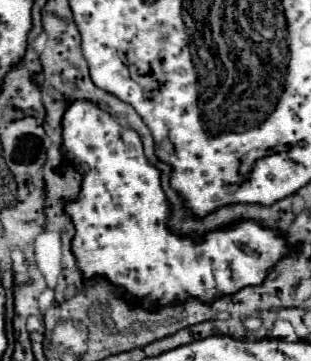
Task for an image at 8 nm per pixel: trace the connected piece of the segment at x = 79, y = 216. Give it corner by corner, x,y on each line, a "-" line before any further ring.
73,100
73,102
67,106
67,110
65,110
63,118
61,118
61,138
63,138
63,146
61,146
61,150
63,150
61,166
75,166
75,168
81,168
81,190
79,190
77,198
65,202
65,208
63,208
65,214
69,214
73,226
75,226
75,236
73,236
73,240
71,240
71,252
73,252
73,256
75,256
75,260
77,260
77,268
79,268
83,280
91,280
91,278
97,278
97,276
99,276
99,278
105,278
111,286
123,288
123,290
125,290
125,292
123,292
123,298
125,298
127,302
131,302
131,304
139,304
139,306
145,308
145,310
153,310
155,306
167,306
167,304
173,304
173,302
187,302
187,298
195,298
195,300
201,300
201,302
205,302
205,304
207,304
207,302
215,302
217,298
227,296
227,294
235,294
235,292
239,292
239,290
245,288
245,286
259,286
259,284
263,284
265,278
267,278
267,274
269,274
269,270
275,268
275,264
277,264
279,260
283,260
285,256
289,256
291,252
295,252
295,246
289,244
287,236
283,236
277,228
267,228
267,226
263,226
263,224
257,222
257,220
237,220
237,222
229,224
229,226
223,228
223,230
205,232
205,234
201,236
201,240
193,240
191,236
173,234
171,228
167,226
167,220
169,220
169,216
171,216
171,204
169,204
169,200
167,200
167,196
165,196
165,192
163,192
163,188
161,188
161,170
155,168
153,164
149,164
147,156
143,154
141,136
139,136
133,128
117,124
117,122
113,120
111,114
107,114
105,110
101,110
101,108
99,108
95,102
91,102
91,100

